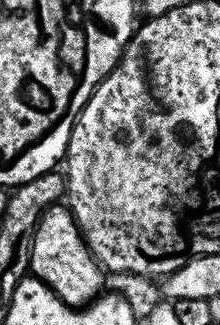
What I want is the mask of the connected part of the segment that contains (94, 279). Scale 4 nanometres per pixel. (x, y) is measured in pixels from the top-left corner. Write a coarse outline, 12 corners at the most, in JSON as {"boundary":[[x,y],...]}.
{"boundary":[[67,204],[32,236],[30,273],[73,307],[101,296],[101,266]]}

